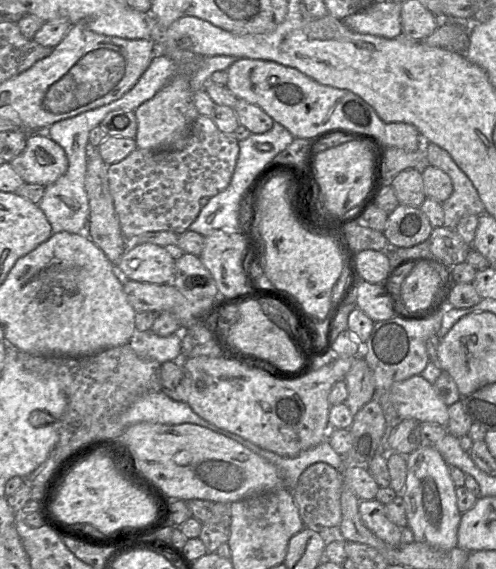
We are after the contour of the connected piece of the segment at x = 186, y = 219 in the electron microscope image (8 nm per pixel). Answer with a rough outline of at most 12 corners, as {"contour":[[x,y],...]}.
{"contour":[[198,115],[183,149],[109,165],[125,239],[188,230],[229,185],[233,134]]}

